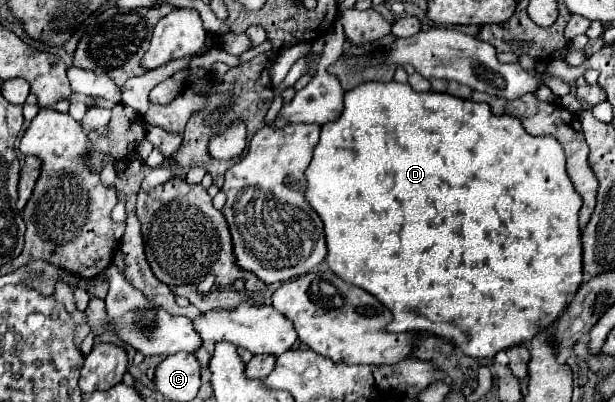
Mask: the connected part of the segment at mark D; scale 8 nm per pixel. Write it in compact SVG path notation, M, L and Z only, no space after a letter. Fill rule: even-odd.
M389 81L389 83L361 83L359 87L355 87L353 91L347 91L345 93L345 109L341 113L341 117L335 121L335 123L329 123L329 125L323 125L321 129L321 139L319 139L319 145L315 147L315 153L313 153L313 161L311 165L307 167L307 201L311 203L311 207L319 213L319 217L323 219L325 223L325 239L327 239L327 265L329 269L339 275L343 281L351 283L351 285L357 285L365 291L369 291L371 295L375 295L391 313L393 313L393 321L387 325L389 331L415 331L415 333L431 333L431 335L437 335L441 339L447 339L451 341L453 345L457 345L465 355L469 357L487 357L487 359L493 359L495 353L499 351L505 351L509 347L515 347L515 345L523 345L527 341L531 341L539 331L547 329L553 321L559 319L559 315L567 309L571 297L577 293L577 289L581 287L583 283L583 247L581 247L581 229L579 229L579 209L581 209L581 199L579 195L575 195L575 189L571 185L571 179L565 171L565 153L563 153L563 147L557 143L555 137L533 137L529 135L523 125L519 123L519 119L515 117L509 117L509 115L491 115L491 107L487 103L475 103L475 101L469 101L469 99L459 99L459 97L453 97L453 95L443 95L443 93L433 93L433 91L425 91L425 93L417 93L413 91L409 85L403 85L403 83L395 83L395 81Z

